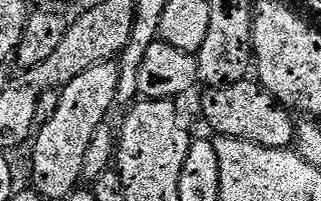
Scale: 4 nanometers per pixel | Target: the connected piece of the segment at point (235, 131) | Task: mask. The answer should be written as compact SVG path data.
M246 79L239 83L219 85L208 92L201 101L201 109L214 134L243 139L272 149L287 149L296 142L294 114L278 103L256 80Z

